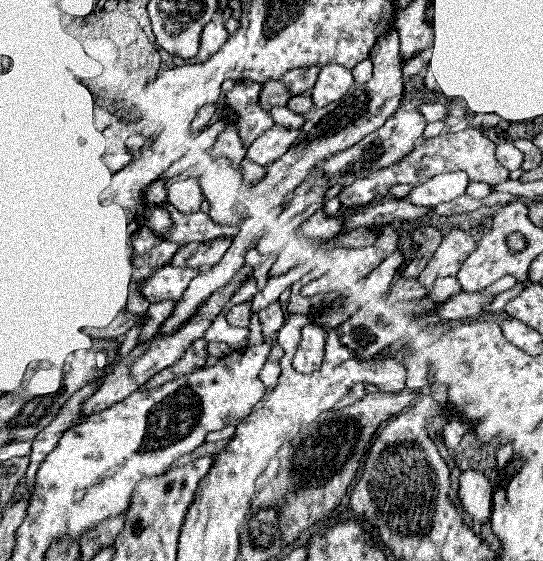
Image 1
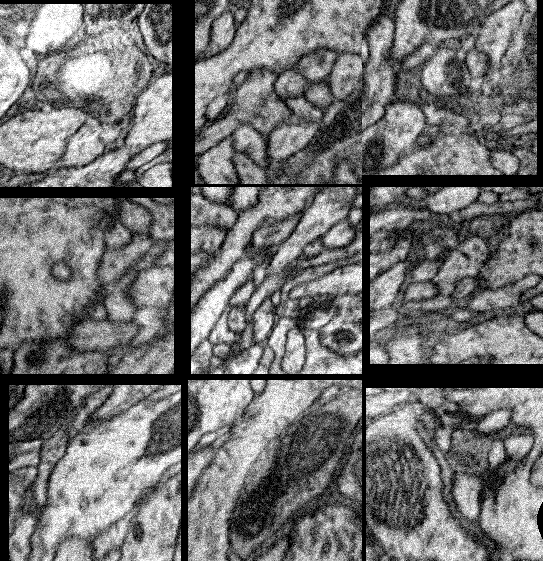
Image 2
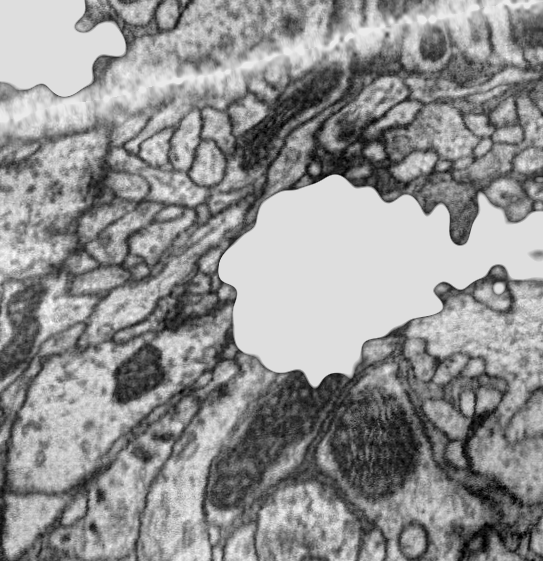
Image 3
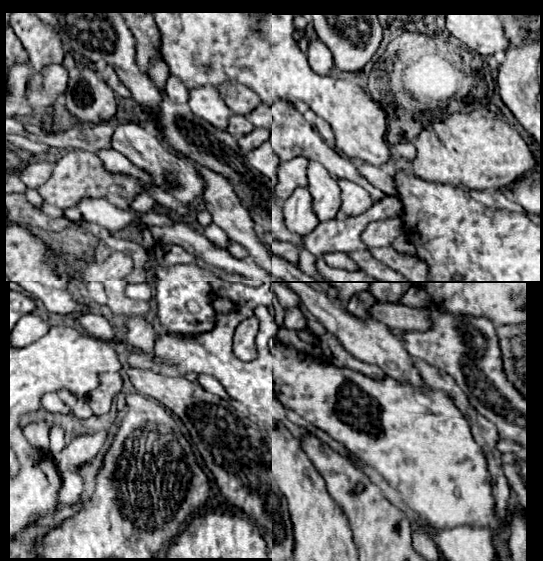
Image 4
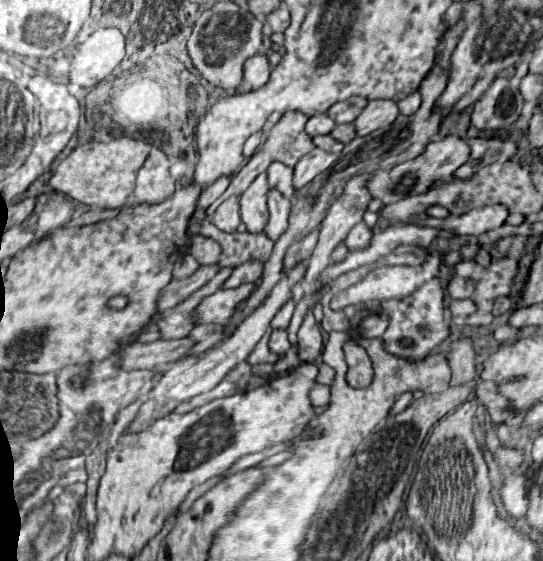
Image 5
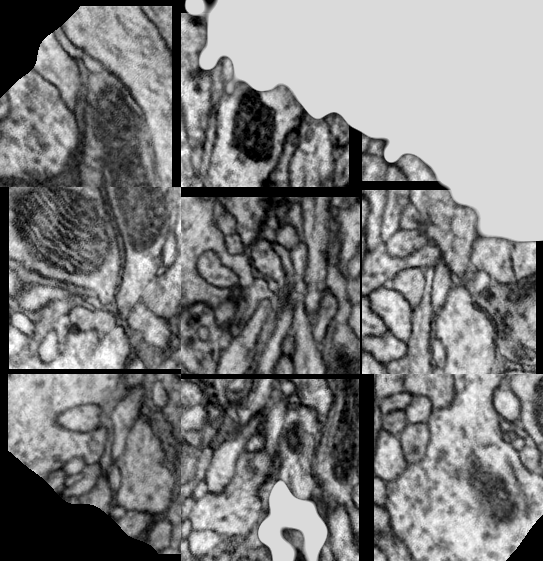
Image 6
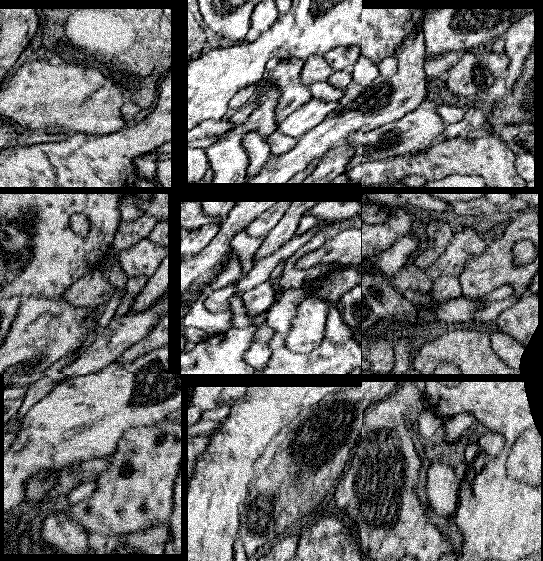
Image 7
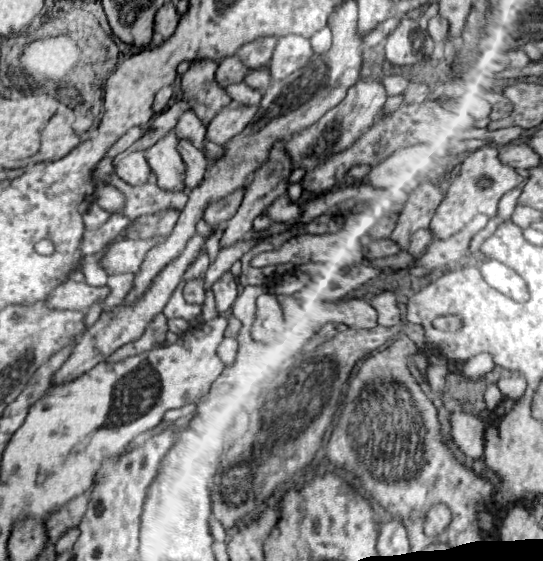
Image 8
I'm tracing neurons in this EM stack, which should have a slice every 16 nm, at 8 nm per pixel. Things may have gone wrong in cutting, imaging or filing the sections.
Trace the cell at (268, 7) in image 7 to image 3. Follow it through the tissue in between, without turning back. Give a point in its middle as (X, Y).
(168, 14)

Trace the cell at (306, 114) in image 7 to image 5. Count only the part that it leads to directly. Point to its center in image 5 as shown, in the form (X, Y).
(317, 162)

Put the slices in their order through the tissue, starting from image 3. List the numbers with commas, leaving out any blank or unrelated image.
3, 4, 6, 5, 2, 8, 1, 7

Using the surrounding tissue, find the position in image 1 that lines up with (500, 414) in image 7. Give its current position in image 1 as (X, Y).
(516, 403)

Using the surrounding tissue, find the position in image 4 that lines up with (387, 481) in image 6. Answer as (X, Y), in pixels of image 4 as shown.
(191, 90)

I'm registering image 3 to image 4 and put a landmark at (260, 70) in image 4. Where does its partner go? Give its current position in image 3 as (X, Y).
(237, 27)

